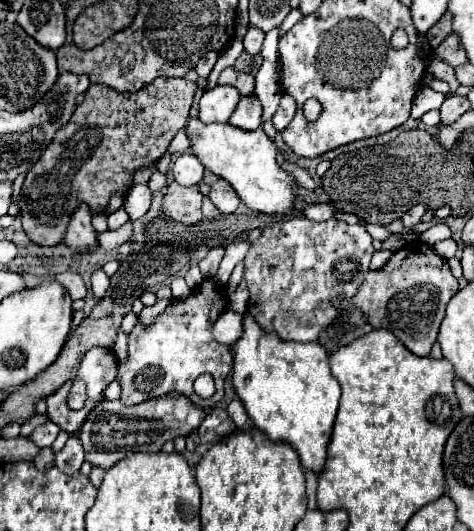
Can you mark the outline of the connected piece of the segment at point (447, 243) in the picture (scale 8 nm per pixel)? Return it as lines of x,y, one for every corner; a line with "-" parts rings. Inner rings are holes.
448,238
448,240
440,240
440,242
436,242
434,244
434,250
442,256
442,258
452,258
454,254
456,254
456,242
452,240
452,238

